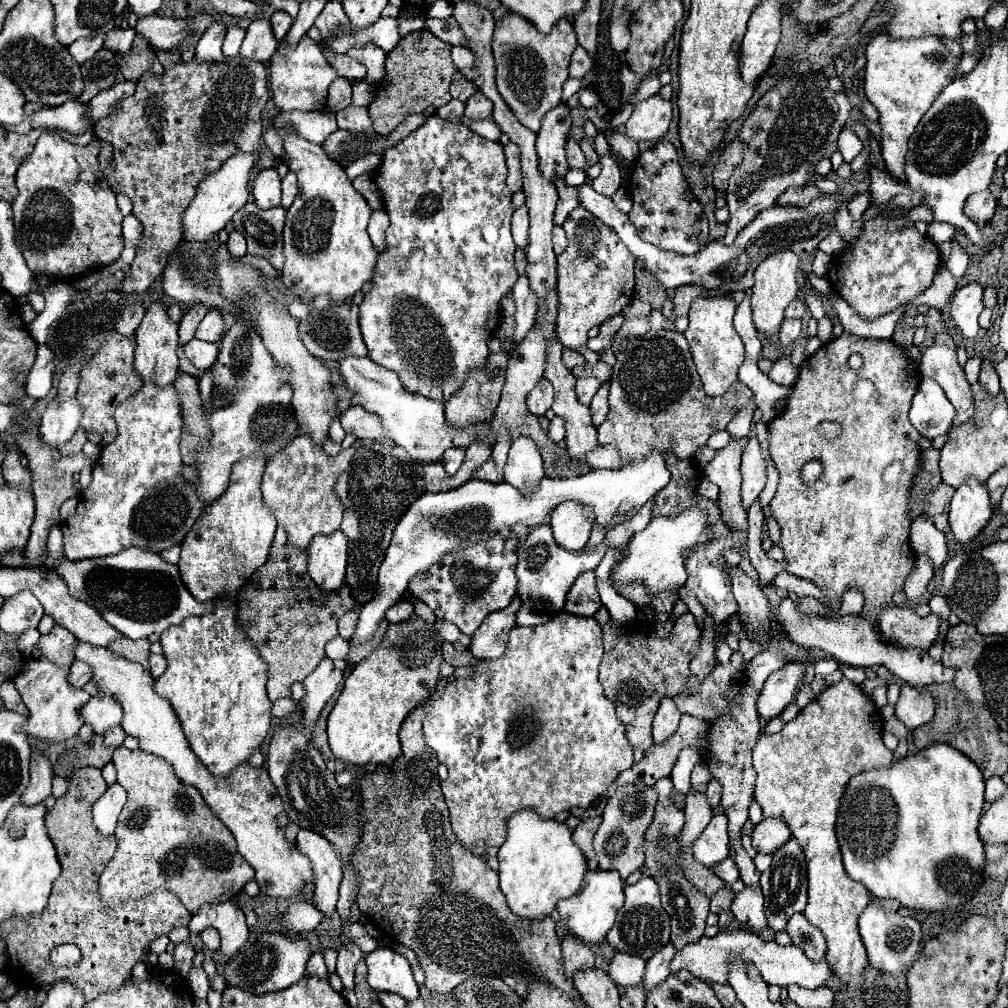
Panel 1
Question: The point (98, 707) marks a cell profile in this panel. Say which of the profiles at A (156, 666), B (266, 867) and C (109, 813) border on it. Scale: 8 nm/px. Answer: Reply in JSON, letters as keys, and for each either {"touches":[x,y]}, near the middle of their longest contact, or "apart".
{"A":"apart","B":{"touches":[117,701]},"C":"apart"}

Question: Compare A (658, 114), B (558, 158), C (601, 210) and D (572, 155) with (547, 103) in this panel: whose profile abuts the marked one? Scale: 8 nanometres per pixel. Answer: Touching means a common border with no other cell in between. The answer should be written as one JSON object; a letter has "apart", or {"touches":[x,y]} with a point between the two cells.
{"A":"apart","B":{"touches":[546,113]},"C":"apart","D":"apart"}

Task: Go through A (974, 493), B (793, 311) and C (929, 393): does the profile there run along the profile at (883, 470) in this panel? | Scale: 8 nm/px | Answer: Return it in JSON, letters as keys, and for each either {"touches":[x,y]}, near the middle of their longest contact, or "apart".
{"A":"apart","B":"apart","C":{"touches":[909,410]}}

